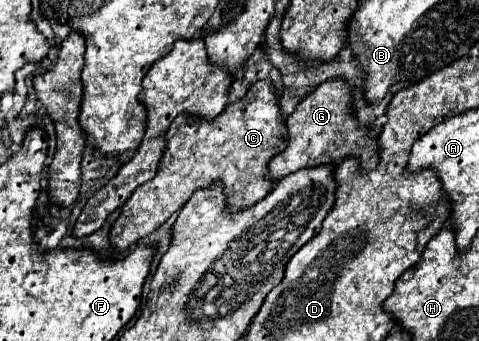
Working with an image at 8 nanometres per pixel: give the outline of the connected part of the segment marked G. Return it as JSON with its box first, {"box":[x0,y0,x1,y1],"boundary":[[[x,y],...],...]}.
{"box":[268,81,378,181],"boundary":[[[338,81],[322,83],[314,93],[310,93],[292,115],[286,119],[286,149],[274,155],[268,161],[268,181],[278,181],[298,169],[332,165],[336,159],[360,159],[360,173],[368,173],[378,165],[378,141],[370,133],[370,129],[362,127],[348,111],[350,111],[350,89]]]}

